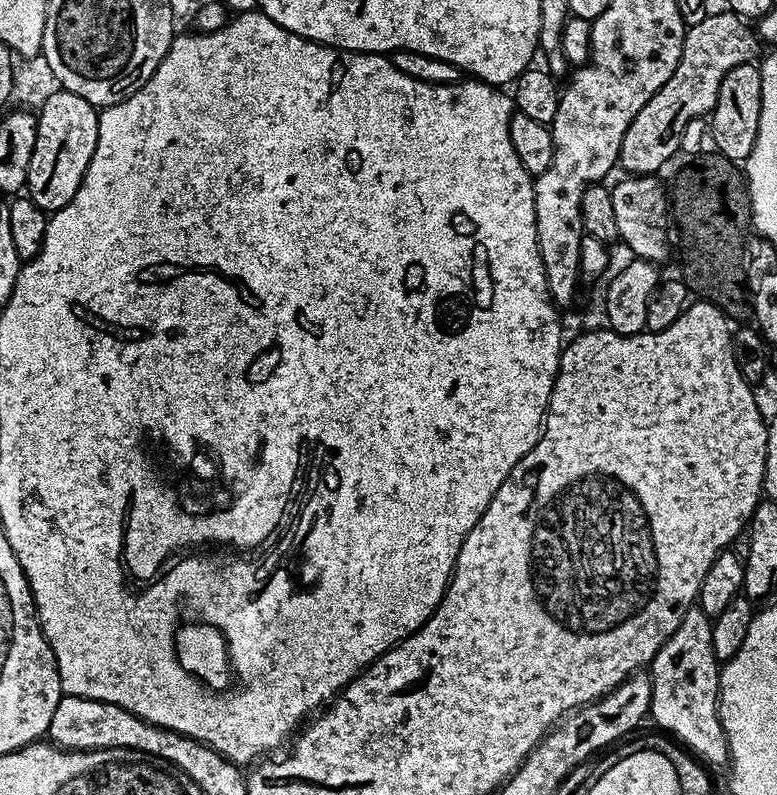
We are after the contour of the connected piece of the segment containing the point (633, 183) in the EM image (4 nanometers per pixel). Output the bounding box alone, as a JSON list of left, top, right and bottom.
[612,175,670,262]

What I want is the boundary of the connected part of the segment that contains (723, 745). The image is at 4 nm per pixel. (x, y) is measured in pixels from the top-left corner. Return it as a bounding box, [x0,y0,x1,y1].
[650,606,729,764]

